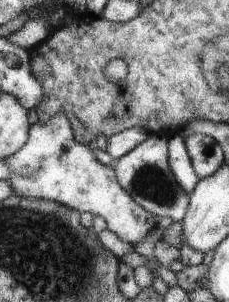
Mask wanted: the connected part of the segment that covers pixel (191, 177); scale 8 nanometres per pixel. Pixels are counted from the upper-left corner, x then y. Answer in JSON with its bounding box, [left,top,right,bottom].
[168,133,199,194]

